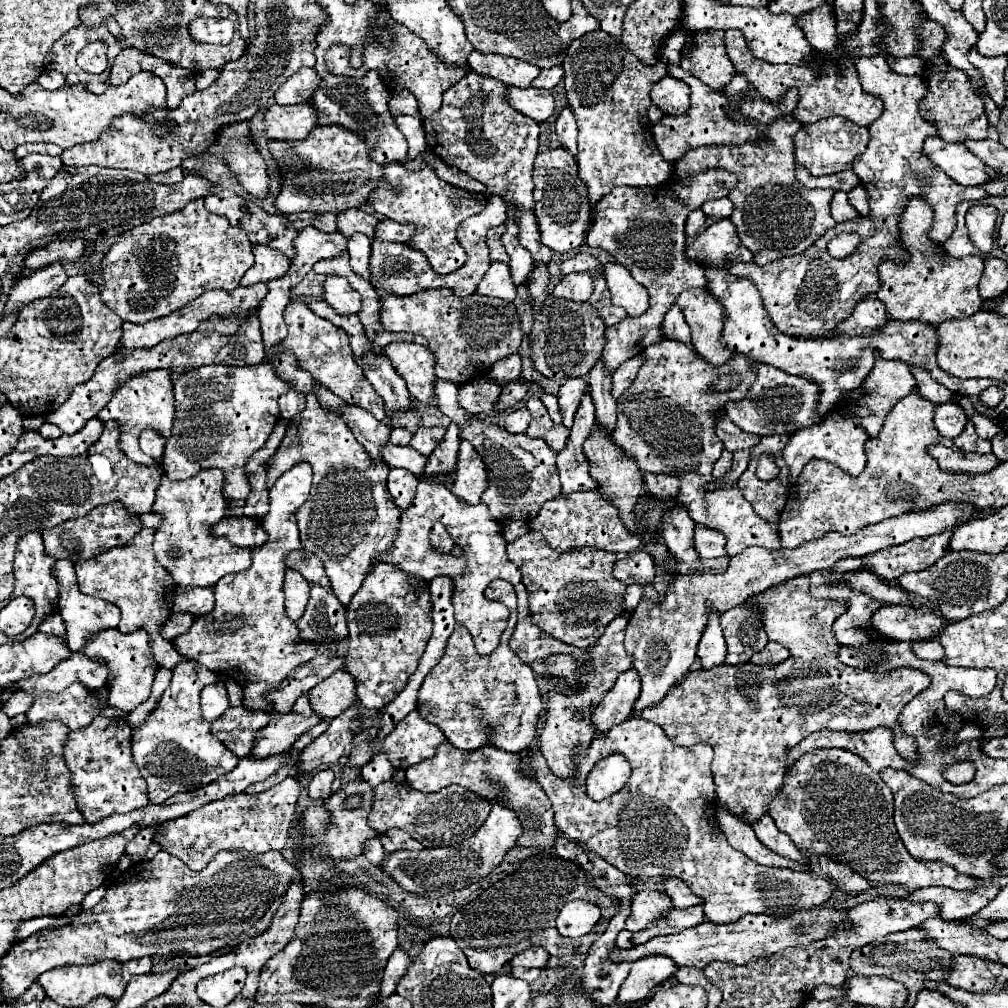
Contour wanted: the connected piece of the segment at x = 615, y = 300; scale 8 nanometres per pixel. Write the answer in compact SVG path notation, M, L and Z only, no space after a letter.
M618 262L602 266L612 294L612 304L622 306L630 316L640 316L648 308L648 290L640 286L632 274Z

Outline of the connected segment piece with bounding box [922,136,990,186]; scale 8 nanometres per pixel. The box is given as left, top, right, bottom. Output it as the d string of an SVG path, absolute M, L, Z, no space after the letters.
M928 136L924 140L924 156L944 170L954 182L962 186L978 186L984 184L990 176L986 172L986 164L972 156L960 142L944 142L938 136Z

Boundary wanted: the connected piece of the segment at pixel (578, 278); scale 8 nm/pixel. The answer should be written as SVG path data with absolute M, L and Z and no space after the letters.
M578 272L578 274L568 274L564 276L556 286L552 296L554 298L566 298L566 300L576 300L576 302L586 302L594 290L592 276L588 272Z

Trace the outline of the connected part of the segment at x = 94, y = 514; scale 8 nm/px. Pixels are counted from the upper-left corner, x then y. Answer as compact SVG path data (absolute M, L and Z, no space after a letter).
M108 502L102 506L96 506L94 510L90 510L86 516L78 518L78 520L68 520L62 522L60 526L54 528L46 528L42 532L42 540L44 540L44 548L46 554L54 556L54 558L66 558L72 562L80 562L80 560L90 560L94 556L98 556L104 550L110 550L114 546L126 546L138 532L142 530L140 518L136 514L130 514L122 502Z

